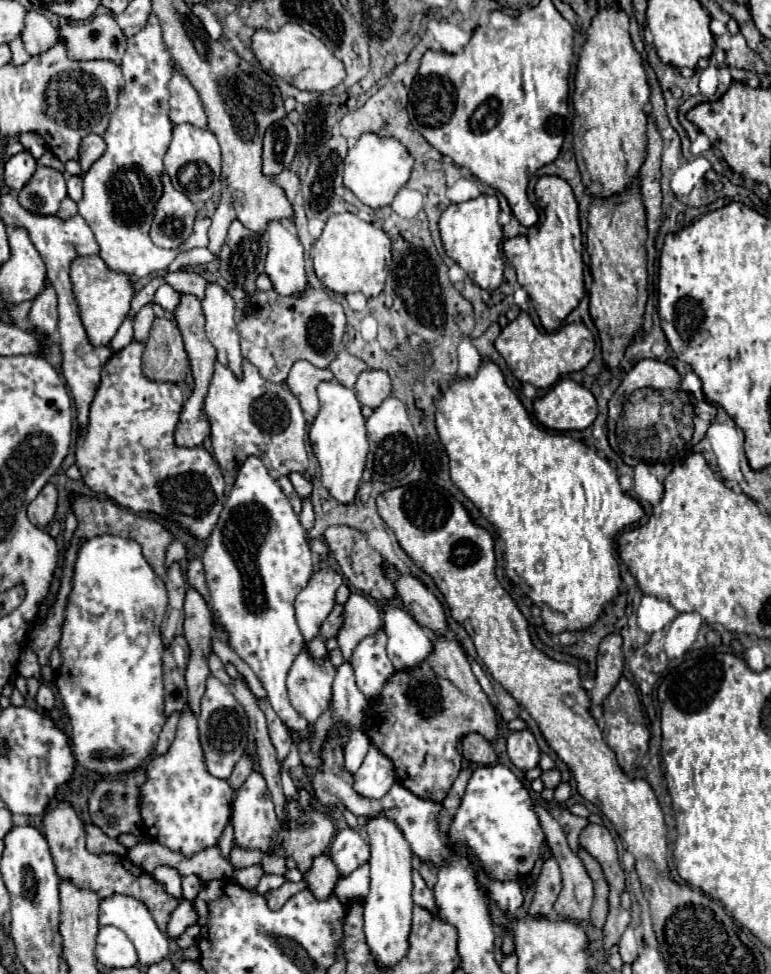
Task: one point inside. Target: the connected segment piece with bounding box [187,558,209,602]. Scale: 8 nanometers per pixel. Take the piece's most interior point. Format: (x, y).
(195, 577)

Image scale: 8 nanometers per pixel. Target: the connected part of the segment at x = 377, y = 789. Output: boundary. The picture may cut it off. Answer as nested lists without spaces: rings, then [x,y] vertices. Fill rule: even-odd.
[[[371,744],[361,768],[357,770],[357,774],[353,778],[355,778],[353,790],[359,796],[369,798],[369,800],[379,800],[395,784],[393,762]]]

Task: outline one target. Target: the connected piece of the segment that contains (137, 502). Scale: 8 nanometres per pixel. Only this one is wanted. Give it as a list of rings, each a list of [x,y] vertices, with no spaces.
[[[131,340],[129,346],[115,352],[109,362],[101,370],[101,384],[91,402],[91,414],[87,432],[77,442],[77,466],[85,484],[97,492],[107,494],[119,506],[129,508],[133,512],[155,512],[163,518],[173,518],[181,528],[189,530],[197,538],[207,538],[211,528],[217,524],[219,512],[225,502],[225,480],[219,464],[213,456],[197,446],[197,448],[179,448],[175,446],[173,432],[179,422],[179,412],[183,408],[181,388],[173,382],[157,382],[143,374],[141,356],[145,344],[139,340]]]

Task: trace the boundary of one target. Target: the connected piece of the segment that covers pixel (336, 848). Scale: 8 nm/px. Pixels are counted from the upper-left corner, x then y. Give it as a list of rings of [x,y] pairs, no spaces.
[[[345,828],[337,832],[331,844],[331,858],[339,874],[345,876],[369,860],[369,846],[359,830]]]

